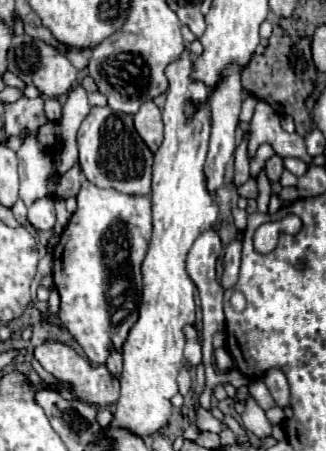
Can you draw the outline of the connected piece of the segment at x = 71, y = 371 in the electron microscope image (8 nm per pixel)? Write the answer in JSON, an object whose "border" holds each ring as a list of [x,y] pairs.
{"border":[[[46,342],[36,348],[36,360],[42,364],[44,370],[54,374],[58,380],[66,380],[74,384],[74,394],[80,400],[86,400],[88,404],[94,406],[108,406],[114,404],[120,396],[120,380],[106,368],[106,366],[94,366],[90,360],[80,356],[72,346],[64,342]]]}

